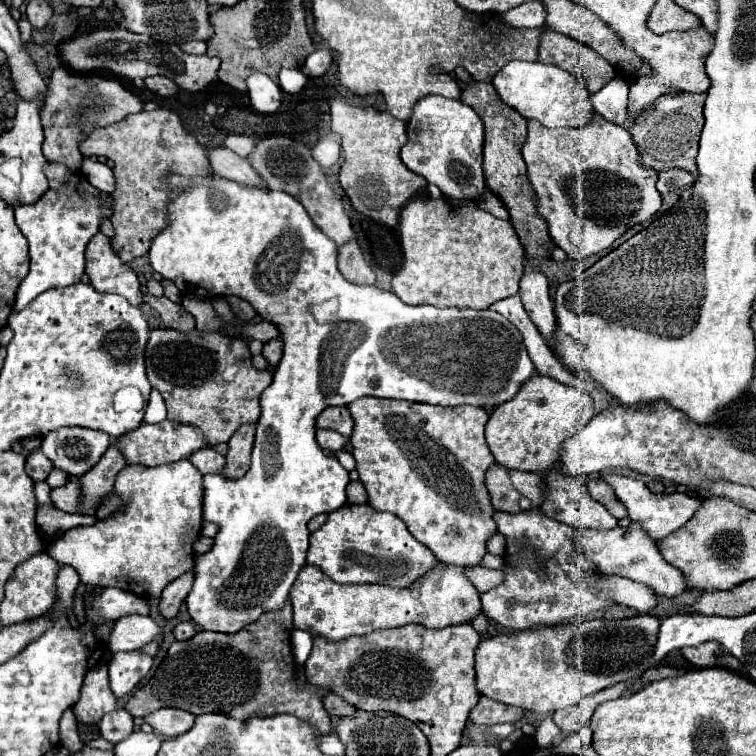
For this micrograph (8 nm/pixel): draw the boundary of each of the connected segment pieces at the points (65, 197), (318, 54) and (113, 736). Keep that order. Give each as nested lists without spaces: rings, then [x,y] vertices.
[[[51,161],[45,163],[43,171],[49,179],[45,197],[41,197],[37,203],[15,207],[15,219],[21,233],[29,241],[31,255],[31,271],[19,285],[15,311],[25,309],[39,293],[47,289],[79,283],[85,271],[85,247],[89,239],[99,233],[101,219],[109,219],[113,215],[113,199],[109,197],[105,201],[101,191],[83,179],[79,171]]]
[[[321,49],[321,51],[315,51],[307,57],[305,65],[301,67],[303,73],[308,77],[320,77],[324,75],[331,65],[331,57],[329,57],[329,49]]]
[[[125,709],[113,711],[113,713],[105,715],[99,721],[99,729],[101,729],[101,735],[107,741],[119,743],[119,741],[123,741],[123,739],[127,739],[131,735],[131,731],[133,731],[133,717]]]

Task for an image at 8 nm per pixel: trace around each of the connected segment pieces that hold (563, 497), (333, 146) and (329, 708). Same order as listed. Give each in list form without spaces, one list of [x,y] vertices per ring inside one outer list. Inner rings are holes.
[[[551,469],[545,475],[545,487],[547,487],[547,497],[541,505],[541,511],[545,511],[549,517],[561,521],[561,523],[569,523],[573,527],[583,527],[583,529],[613,529],[617,527],[617,519],[613,515],[607,513],[607,509],[603,505],[599,505],[583,487],[581,479],[573,479],[573,477],[565,477],[559,473],[559,469]]]
[[[329,137],[317,141],[317,145],[311,149],[313,159],[325,169],[329,169],[331,165],[335,165],[339,161],[339,153],[341,153],[339,143],[335,139],[329,139]]]
[[[327,693],[325,695],[323,707],[325,707],[325,711],[329,715],[337,715],[337,717],[345,717],[345,715],[353,715],[355,713],[355,709],[349,703],[341,701],[341,697],[337,697],[335,693]]]

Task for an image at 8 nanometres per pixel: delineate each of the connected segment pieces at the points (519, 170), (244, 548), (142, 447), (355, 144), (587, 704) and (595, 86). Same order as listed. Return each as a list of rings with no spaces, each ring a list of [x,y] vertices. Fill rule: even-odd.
[[[473,81],[463,87],[461,101],[475,109],[485,125],[485,145],[483,145],[483,171],[485,171],[485,183],[487,189],[491,189],[509,209],[511,223],[525,247],[525,255],[533,259],[543,259],[551,255],[551,235],[547,229],[547,223],[537,213],[537,195],[533,193],[533,187],[527,179],[527,165],[521,157],[521,147],[527,139],[527,119],[521,117],[517,111],[505,107],[501,99],[497,97],[497,91],[491,83],[479,83]]]
[[[169,175],[165,183],[171,187],[173,201],[169,211],[169,227],[155,239],[149,251],[151,267],[161,273],[165,279],[173,281],[182,295],[199,296],[210,299],[216,296],[226,297],[237,295],[253,305],[253,309],[269,323],[273,323],[279,329],[279,339],[283,341],[283,357],[273,373],[273,383],[261,393],[261,417],[257,421],[257,435],[253,445],[253,457],[251,467],[245,477],[237,481],[227,481],[221,475],[207,475],[205,485],[205,499],[203,499],[203,521],[219,523],[219,533],[215,537],[215,545],[211,551],[195,557],[195,569],[193,569],[193,587],[187,595],[187,609],[191,619],[201,625],[205,631],[219,631],[219,633],[237,633],[245,625],[257,621],[265,611],[277,611],[283,607],[285,599],[289,597],[291,585],[305,565],[305,555],[309,547],[309,535],[307,535],[307,523],[317,513],[331,513],[347,503],[345,487],[349,483],[347,469],[337,461],[337,457],[325,455],[321,447],[315,441],[315,419],[317,415],[329,407],[329,405],[349,405],[355,399],[361,397],[387,397],[387,399],[403,399],[411,403],[429,403],[443,407],[455,407],[473,405],[475,407],[497,407],[509,399],[513,399],[519,391],[519,387],[535,375],[533,363],[529,361],[529,355],[525,353],[525,345],[521,341],[521,335],[517,333],[515,325],[509,323],[499,313],[493,313],[489,309],[475,311],[475,309],[437,309],[433,305],[407,305],[403,303],[393,291],[379,289],[375,285],[353,285],[349,283],[337,269],[337,245],[321,233],[321,229],[315,227],[311,217],[307,215],[305,207],[289,193],[285,191],[259,191],[259,189],[245,189],[243,185],[237,185],[229,179],[221,177],[193,177],[183,179],[177,175]]]
[[[161,421],[157,425],[147,425],[143,423],[139,429],[125,433],[123,437],[117,439],[117,449],[123,453],[127,465],[145,465],[145,467],[155,467],[155,465],[165,465],[173,461],[187,459],[191,453],[199,451],[201,447],[207,447],[207,441],[201,437],[199,429],[173,423],[173,421]]]
[[[341,101],[331,103],[331,129],[339,133],[345,153],[345,163],[339,171],[339,185],[351,199],[355,211],[387,227],[397,227],[401,209],[427,187],[427,181],[409,171],[399,157],[399,151],[407,141],[405,127],[407,125],[403,121],[395,119],[387,111],[353,107]]]
[[[617,683],[609,689],[603,689],[603,691],[597,691],[597,693],[591,693],[589,697],[585,697],[581,703],[577,703],[575,707],[569,707],[569,709],[561,709],[561,711],[555,711],[553,713],[553,721],[555,725],[565,731],[565,733],[575,733],[577,729],[581,729],[583,725],[587,725],[597,709],[597,705],[609,701],[609,699],[617,699],[621,697],[625,685],[623,683]]]
[[[545,31],[539,45],[539,61],[557,65],[577,77],[581,77],[591,93],[603,89],[611,79],[615,79],[615,69],[599,53],[579,43],[569,35],[557,31]]]

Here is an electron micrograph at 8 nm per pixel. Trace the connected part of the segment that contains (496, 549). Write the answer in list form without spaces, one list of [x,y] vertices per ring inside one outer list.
[[[495,533],[487,543],[487,551],[493,555],[503,555],[505,553],[505,537],[501,533]]]

